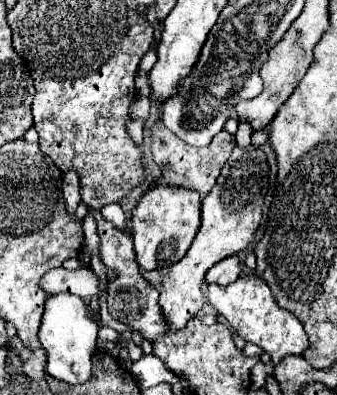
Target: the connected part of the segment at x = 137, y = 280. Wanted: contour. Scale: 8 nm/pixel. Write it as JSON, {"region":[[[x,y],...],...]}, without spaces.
{"region":[[[87,208],[87,214],[91,214],[97,222],[97,234],[99,234],[99,258],[105,264],[105,268],[113,270],[117,276],[115,280],[111,280],[107,284],[107,306],[109,306],[109,314],[123,322],[125,326],[141,332],[143,338],[147,338],[149,342],[155,342],[159,336],[169,334],[167,322],[161,314],[161,308],[157,304],[159,300],[159,292],[141,276],[137,260],[135,260],[135,252],[133,252],[133,238],[129,230],[119,230],[115,228],[111,222],[107,222],[101,212]]]}

